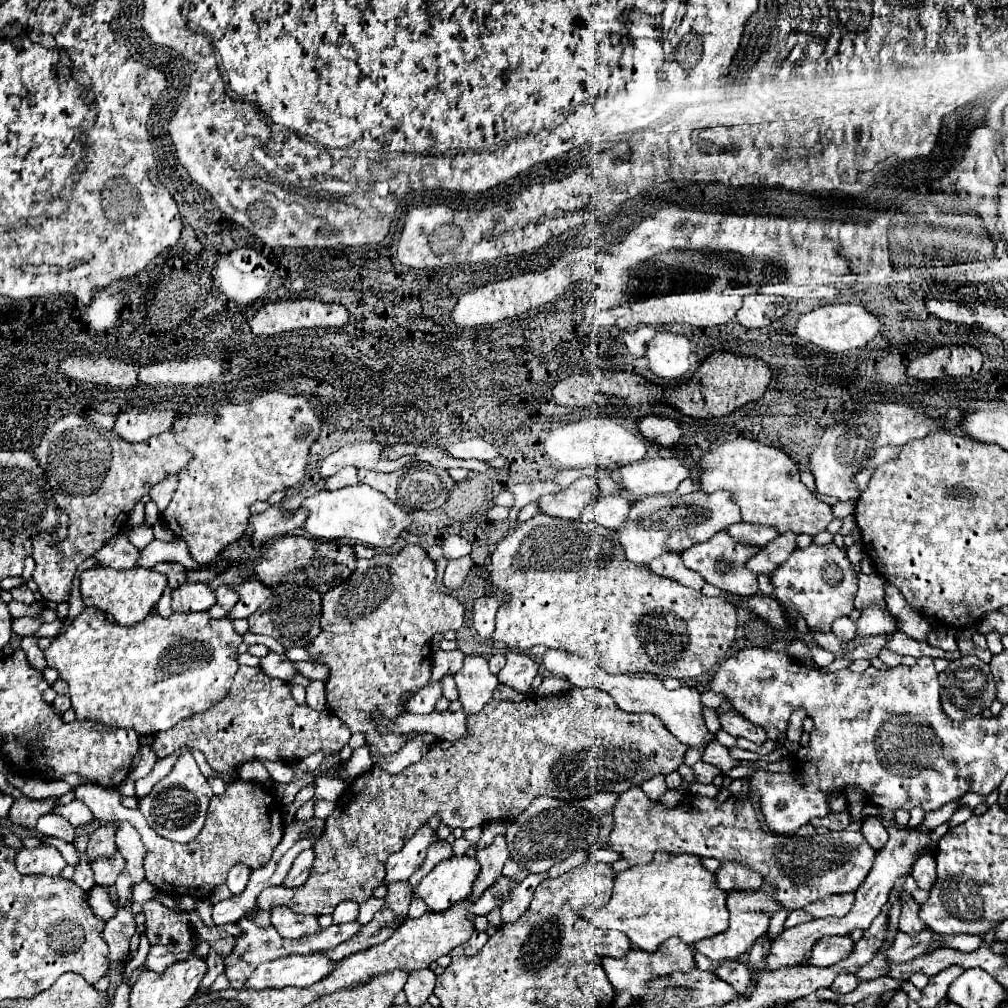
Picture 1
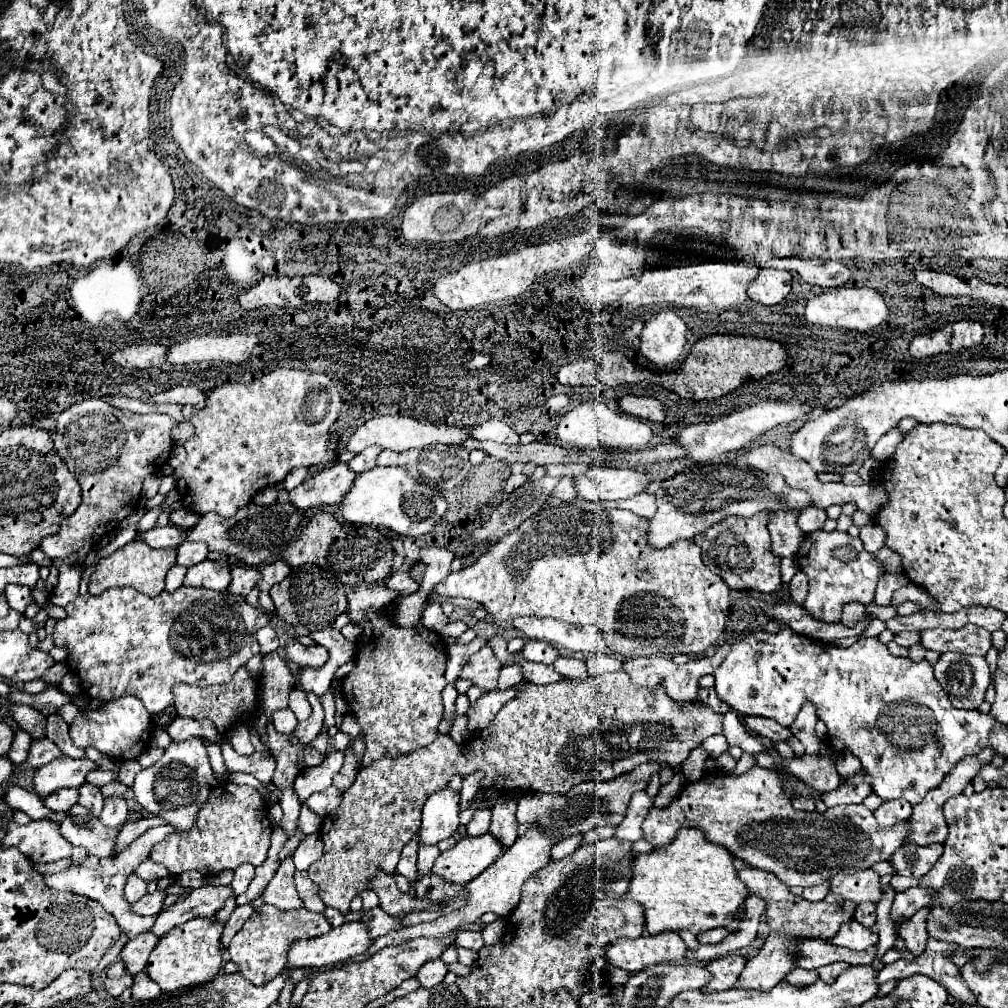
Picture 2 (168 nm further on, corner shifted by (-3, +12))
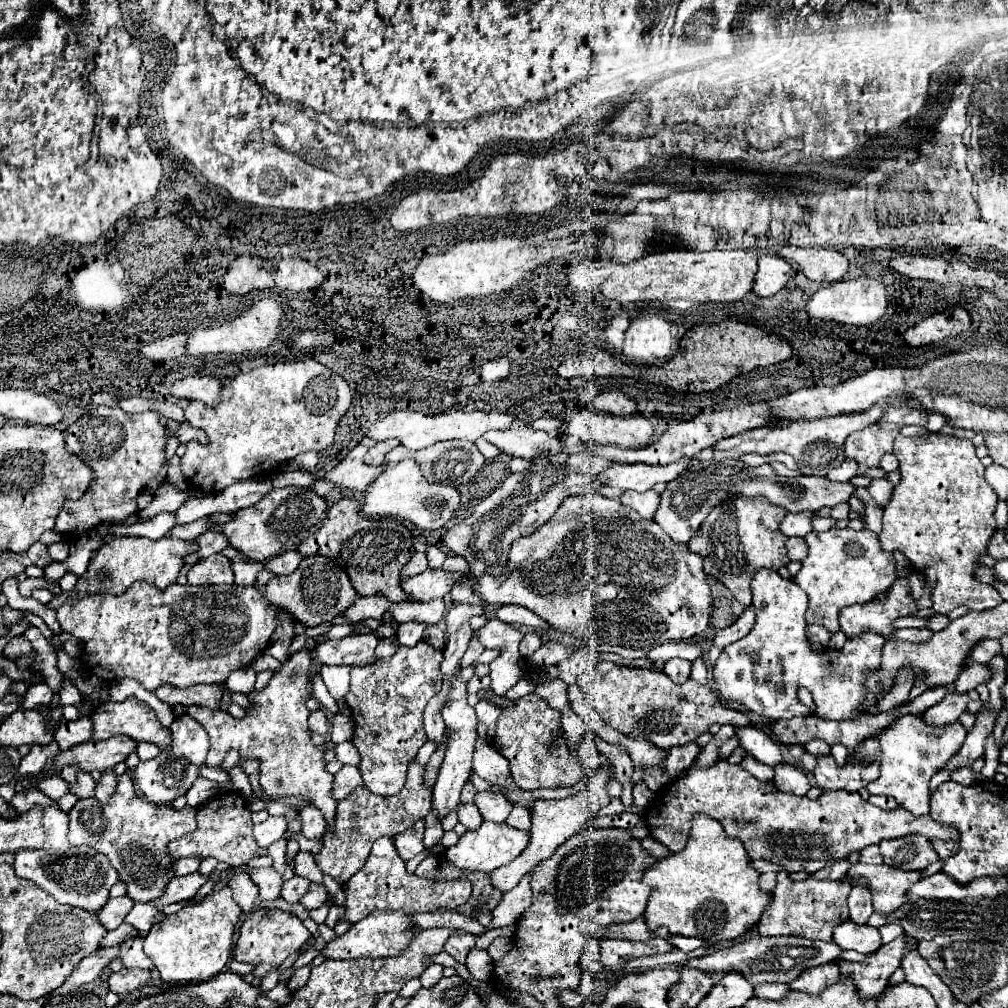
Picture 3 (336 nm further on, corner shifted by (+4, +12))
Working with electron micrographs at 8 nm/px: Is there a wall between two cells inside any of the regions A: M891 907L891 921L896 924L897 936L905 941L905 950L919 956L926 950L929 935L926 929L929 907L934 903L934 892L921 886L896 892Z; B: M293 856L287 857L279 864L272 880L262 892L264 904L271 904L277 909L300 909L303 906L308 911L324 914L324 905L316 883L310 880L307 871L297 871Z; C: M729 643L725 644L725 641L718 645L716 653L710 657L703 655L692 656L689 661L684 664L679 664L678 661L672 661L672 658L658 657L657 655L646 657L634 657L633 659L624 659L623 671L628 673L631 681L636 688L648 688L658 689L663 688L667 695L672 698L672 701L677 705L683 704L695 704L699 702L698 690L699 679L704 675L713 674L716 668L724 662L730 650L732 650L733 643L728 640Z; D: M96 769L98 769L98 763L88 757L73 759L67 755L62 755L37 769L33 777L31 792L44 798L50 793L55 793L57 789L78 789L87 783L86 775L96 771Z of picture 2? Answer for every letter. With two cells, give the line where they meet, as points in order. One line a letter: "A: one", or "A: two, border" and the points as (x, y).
A: two, border (928, 908), (923, 906), (896, 926)
B: two, border (296, 870), (293, 873), (292, 880), (303, 905)
C: one
D: one

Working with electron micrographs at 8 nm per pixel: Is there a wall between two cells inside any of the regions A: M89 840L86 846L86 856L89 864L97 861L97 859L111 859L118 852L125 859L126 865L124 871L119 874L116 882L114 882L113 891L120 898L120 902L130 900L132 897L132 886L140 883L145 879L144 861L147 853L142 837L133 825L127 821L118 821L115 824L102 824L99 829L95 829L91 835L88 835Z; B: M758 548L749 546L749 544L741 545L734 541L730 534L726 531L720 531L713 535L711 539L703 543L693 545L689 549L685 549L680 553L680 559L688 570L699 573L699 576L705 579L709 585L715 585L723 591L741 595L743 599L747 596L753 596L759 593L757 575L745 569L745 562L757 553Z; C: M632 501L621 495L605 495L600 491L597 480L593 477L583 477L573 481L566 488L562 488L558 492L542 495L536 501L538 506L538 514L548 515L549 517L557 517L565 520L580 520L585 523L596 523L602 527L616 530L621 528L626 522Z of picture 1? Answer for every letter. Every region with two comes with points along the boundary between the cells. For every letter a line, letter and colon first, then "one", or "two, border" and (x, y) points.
A: two, border (115, 824), (115, 846), (118, 851)
B: one
C: two, border (599, 490), (582, 508), (579, 515), (580, 519)

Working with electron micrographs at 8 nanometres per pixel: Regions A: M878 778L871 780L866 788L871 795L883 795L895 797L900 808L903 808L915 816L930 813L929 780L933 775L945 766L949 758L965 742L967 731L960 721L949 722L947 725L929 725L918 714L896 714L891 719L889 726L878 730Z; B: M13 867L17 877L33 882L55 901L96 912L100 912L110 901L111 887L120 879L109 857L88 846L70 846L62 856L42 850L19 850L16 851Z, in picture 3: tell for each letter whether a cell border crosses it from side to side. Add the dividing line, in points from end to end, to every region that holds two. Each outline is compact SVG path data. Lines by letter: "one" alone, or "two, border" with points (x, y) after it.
A: one
B: one

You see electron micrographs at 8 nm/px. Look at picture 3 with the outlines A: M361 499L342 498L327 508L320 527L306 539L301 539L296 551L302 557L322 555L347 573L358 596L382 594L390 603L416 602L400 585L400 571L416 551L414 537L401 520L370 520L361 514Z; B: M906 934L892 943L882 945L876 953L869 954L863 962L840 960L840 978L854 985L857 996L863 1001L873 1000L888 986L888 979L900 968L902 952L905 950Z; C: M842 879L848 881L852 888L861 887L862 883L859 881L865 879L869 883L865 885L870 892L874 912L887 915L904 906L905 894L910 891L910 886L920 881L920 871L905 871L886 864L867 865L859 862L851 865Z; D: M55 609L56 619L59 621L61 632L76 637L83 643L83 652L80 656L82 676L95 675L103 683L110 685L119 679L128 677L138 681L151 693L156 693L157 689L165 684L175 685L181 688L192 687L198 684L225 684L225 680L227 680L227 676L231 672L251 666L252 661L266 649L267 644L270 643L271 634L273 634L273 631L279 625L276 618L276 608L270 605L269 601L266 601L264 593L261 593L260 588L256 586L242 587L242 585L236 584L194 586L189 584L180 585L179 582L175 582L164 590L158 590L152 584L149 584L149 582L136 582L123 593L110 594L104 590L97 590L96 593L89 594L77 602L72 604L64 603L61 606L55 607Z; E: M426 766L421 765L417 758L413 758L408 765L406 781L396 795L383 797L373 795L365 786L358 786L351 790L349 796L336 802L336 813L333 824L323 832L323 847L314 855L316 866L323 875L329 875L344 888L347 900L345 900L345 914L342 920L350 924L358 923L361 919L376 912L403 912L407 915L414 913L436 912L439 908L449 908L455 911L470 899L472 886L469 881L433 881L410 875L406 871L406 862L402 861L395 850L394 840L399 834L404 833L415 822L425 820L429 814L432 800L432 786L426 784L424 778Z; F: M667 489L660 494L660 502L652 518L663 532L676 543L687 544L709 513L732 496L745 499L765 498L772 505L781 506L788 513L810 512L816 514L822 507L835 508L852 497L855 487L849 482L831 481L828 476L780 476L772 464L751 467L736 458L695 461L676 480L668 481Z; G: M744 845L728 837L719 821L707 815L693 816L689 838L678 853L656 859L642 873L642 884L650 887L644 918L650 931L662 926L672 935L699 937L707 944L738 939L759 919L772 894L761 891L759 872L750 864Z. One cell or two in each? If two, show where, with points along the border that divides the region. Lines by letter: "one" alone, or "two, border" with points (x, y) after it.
A: one
B: one
C: one
D: one
E: two, border (393, 840), (387, 836), (380, 837), (371, 846), (362, 866), (344, 886)
F: one
G: one

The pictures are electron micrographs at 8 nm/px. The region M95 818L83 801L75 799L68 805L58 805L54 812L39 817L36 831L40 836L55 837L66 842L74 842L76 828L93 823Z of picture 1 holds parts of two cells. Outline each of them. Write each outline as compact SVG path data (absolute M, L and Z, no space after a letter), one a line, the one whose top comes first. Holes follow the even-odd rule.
M78 799L71 801L68 805L56 806L54 812L61 815L61 817L65 817L66 821L69 821L69 823L76 828L85 827L85 825L89 825L89 823L95 821L89 807L87 807L83 801Z
M49 812L39 817L35 829L40 836L58 837L66 842L74 842L76 827L71 825L69 821L66 821L65 817L61 817L55 812Z

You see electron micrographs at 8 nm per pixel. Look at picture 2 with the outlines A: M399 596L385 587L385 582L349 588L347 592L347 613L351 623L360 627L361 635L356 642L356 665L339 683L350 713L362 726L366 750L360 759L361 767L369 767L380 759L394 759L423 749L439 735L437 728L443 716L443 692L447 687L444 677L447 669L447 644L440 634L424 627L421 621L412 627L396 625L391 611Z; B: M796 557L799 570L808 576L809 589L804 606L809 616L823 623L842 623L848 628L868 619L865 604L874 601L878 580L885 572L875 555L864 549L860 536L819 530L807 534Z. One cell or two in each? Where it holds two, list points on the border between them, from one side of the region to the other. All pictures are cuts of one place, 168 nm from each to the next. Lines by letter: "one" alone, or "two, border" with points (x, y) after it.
A: one
B: two, border (864, 604), (857, 601), (848, 602), (841, 610), (841, 622)

